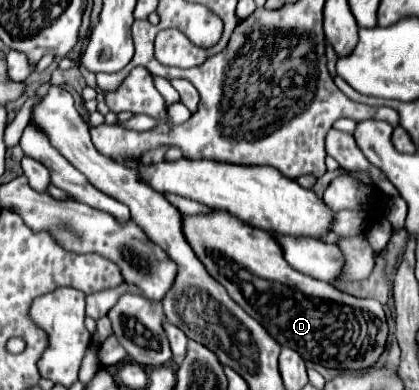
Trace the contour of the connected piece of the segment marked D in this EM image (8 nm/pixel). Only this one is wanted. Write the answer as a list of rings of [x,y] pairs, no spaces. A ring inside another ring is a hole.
[[[212,210],[210,214],[182,214],[182,234],[186,234],[186,242],[190,242],[208,274],[228,290],[230,298],[256,318],[278,344],[296,350],[304,360],[328,368],[362,370],[384,352],[388,338],[384,306],[370,298],[354,298],[328,282],[292,270],[266,230],[240,222],[226,210]]]

